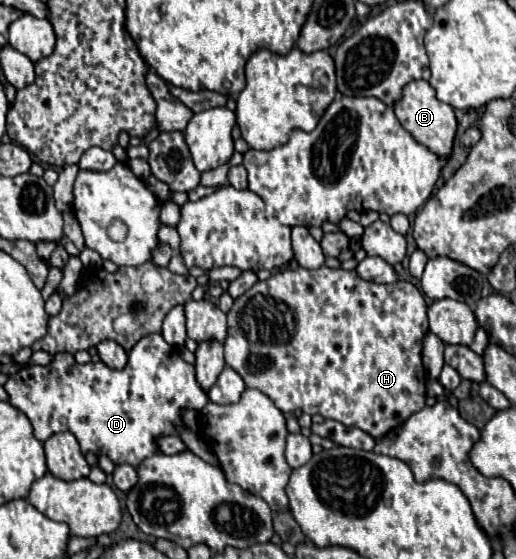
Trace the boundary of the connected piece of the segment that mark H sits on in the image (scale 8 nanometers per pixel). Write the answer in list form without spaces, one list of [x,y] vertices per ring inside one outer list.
[[[321,266],[319,270],[285,268],[277,274],[273,274],[269,280],[257,282],[253,288],[249,288],[243,296],[239,296],[235,300],[233,308],[227,314],[229,330],[227,330],[227,340],[225,340],[225,362],[235,372],[239,372],[239,376],[245,380],[247,388],[257,388],[257,390],[265,392],[283,414],[295,412],[295,410],[301,410],[309,416],[321,414],[323,418],[337,420],[345,426],[357,426],[377,440],[377,438],[383,438],[383,434],[387,434],[391,428],[397,428],[399,424],[403,424],[413,412],[419,412],[425,408],[425,378],[427,378],[427,374],[425,374],[425,368],[421,362],[423,336],[427,334],[425,310],[427,310],[425,300],[423,300],[421,292],[411,282],[397,280],[395,284],[375,284],[375,282],[361,280],[357,276],[357,272],[353,272],[353,270],[351,272],[341,270],[341,268],[333,270],[327,266]]]

